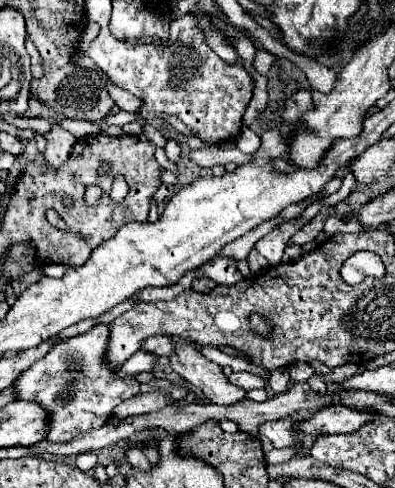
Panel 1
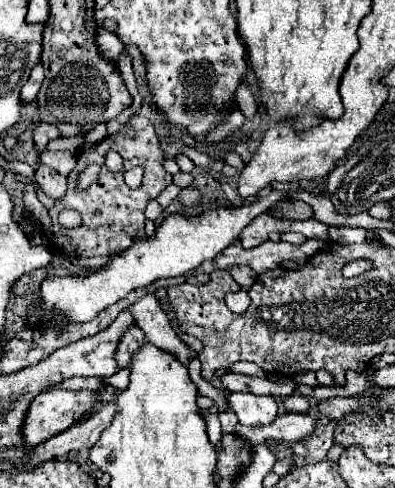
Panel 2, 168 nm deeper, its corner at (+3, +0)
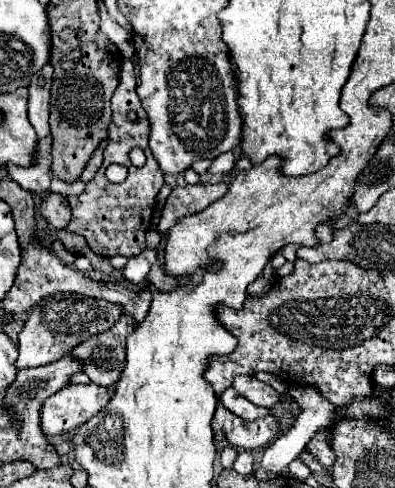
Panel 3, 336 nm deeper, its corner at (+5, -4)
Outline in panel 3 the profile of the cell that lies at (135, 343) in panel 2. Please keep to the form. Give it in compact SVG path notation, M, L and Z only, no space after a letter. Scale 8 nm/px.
M124 314L106 332L90 336L82 344L74 346L70 356L74 356L80 364L84 364L84 374L94 384L112 386L118 382L124 370L126 338L132 330L134 330L134 318Z

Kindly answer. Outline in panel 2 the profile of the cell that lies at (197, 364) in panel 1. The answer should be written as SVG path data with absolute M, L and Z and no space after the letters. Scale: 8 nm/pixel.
M148 294L144 298L140 298L136 304L129 308L134 318L136 318L136 326L142 328L142 332L148 336L148 342L164 352L170 352L172 356L176 356L178 360L182 360L184 366L188 366L194 358L194 350L184 344L174 328L170 326L168 316L162 312L162 308L156 302L156 296Z

